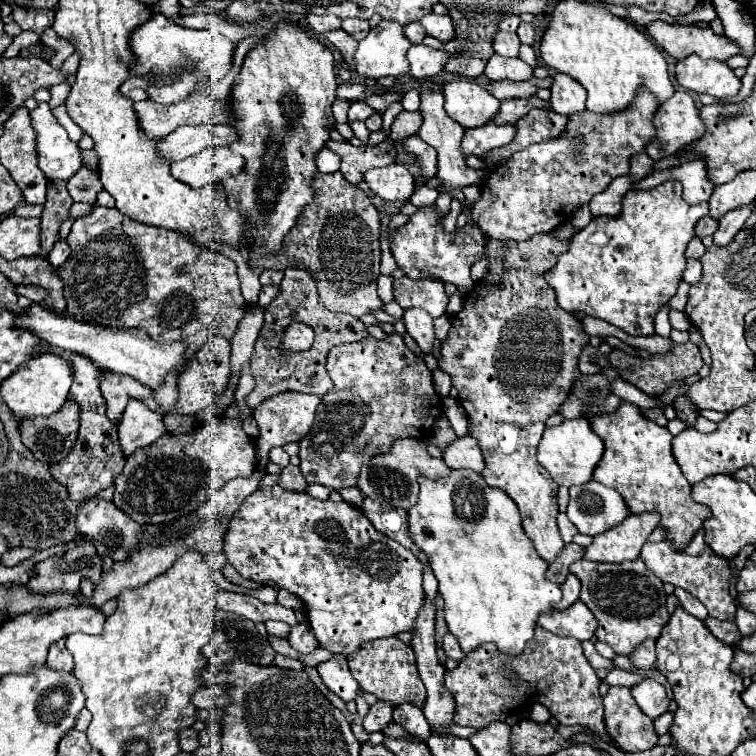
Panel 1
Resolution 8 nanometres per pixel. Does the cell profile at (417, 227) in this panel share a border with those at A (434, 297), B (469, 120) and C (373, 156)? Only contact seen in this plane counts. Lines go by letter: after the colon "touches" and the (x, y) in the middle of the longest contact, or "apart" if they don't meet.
A: touches (424, 277)
B: apart
C: apart

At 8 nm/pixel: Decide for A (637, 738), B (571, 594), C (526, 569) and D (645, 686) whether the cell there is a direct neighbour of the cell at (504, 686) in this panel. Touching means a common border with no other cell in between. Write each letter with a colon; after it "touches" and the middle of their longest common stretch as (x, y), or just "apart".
A: touches (603, 721)
B: apart
C: touches (502, 653)
D: apart

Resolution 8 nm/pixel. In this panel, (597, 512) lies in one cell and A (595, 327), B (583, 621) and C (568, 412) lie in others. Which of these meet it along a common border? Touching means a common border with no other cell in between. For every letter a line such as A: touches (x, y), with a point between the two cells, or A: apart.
A: apart
B: apart
C: apart

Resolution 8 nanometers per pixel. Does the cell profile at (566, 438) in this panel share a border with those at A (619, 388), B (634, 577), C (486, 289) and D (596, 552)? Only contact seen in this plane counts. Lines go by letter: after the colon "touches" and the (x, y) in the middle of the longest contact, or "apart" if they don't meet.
A: apart
B: apart
C: touches (542, 464)
D: apart

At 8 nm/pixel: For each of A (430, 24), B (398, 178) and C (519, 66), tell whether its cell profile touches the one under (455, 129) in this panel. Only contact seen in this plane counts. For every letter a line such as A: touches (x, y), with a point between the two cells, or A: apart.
A: apart
B: apart
C: apart

